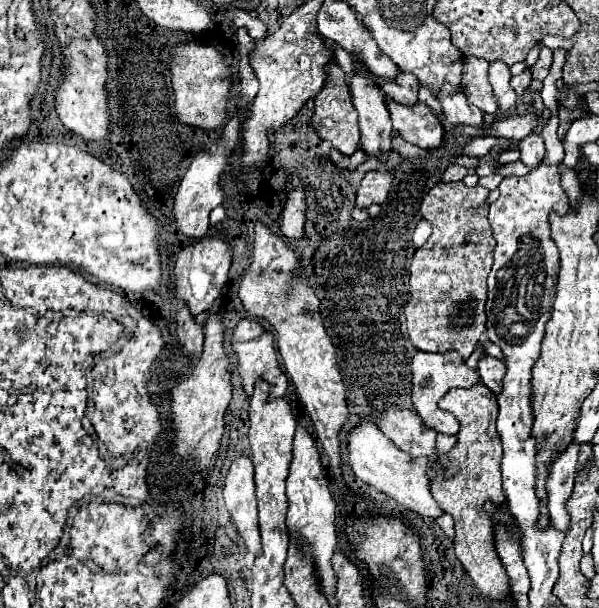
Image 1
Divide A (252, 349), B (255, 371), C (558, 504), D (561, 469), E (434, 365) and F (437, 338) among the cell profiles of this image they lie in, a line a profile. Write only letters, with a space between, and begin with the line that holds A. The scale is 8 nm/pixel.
A B
C D
E
F

